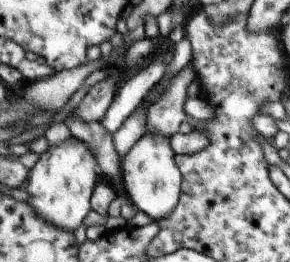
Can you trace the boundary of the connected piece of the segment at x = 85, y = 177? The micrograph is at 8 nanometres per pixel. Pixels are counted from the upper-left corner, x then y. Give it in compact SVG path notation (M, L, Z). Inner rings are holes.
M71 136L71 139L50 147L40 155L30 169L25 190L31 198L27 203L55 227L77 231L91 213L95 187L102 179L104 176L99 169L98 157L91 151L91 147L87 147L87 143L83 143L81 139Z

